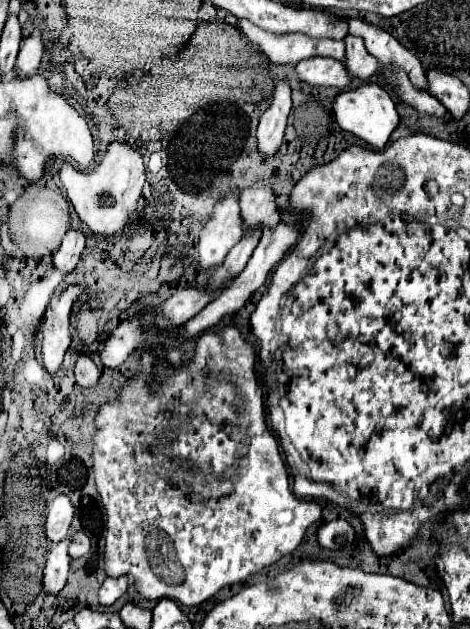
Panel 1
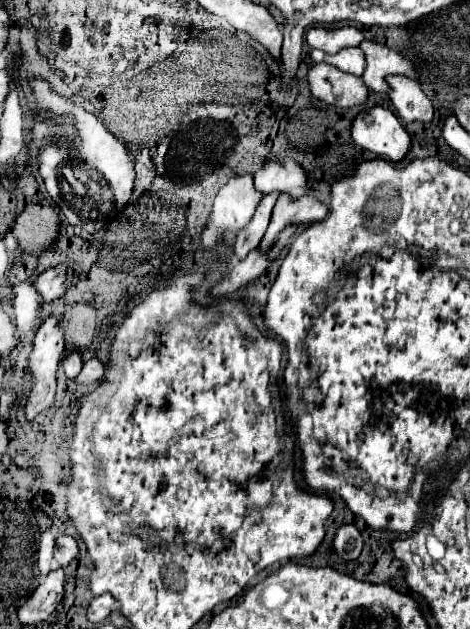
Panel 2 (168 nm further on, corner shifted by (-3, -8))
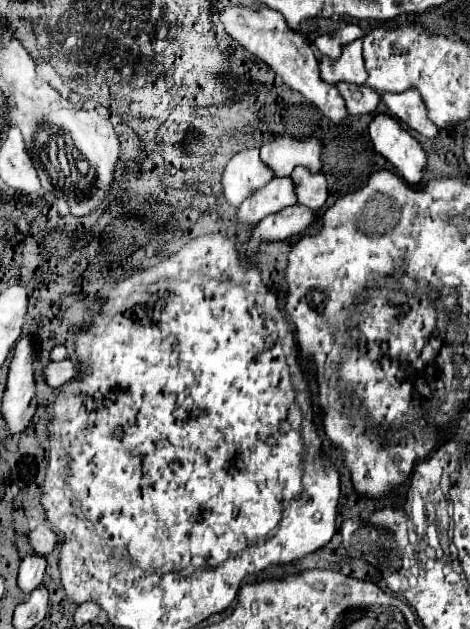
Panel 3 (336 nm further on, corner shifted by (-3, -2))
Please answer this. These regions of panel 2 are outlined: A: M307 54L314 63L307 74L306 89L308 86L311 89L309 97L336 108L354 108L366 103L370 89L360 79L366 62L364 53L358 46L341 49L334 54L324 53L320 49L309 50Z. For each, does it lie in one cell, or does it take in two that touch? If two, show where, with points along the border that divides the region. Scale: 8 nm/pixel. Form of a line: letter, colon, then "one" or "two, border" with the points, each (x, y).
A: two, border (314, 64), (324, 61), (359, 77)

